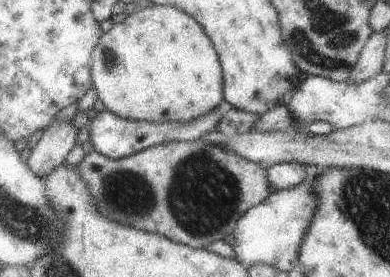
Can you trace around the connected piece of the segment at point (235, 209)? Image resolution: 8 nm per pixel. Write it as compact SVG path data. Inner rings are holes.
M201 138L163 142L116 160L87 148L77 165L78 174L87 184L94 205L103 211L103 215L111 215L111 219L117 219L119 223L163 235L192 248L207 249L212 241L223 240L232 233L236 219L269 195L266 170Z

